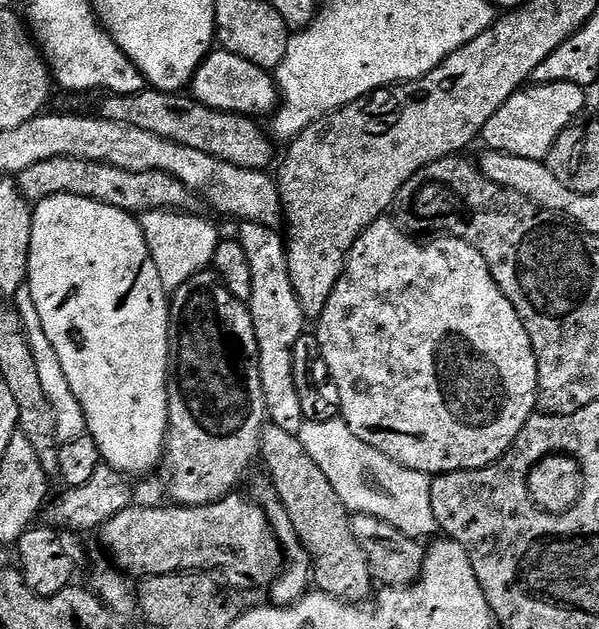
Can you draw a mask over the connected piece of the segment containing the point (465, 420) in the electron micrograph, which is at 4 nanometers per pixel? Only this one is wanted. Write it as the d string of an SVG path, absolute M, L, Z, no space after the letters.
M391 218L375 219L360 234L358 241L354 241L345 258L342 277L338 285L334 285L334 293L330 293L330 301L326 301L326 309L322 309L314 328L319 358L321 355L328 366L328 375L336 386L338 411L344 423L350 425L350 433L354 433L358 441L366 441L370 449L378 449L378 453L390 457L390 461L429 477L448 475L452 471L473 471L498 462L514 445L518 433L522 433L526 421L538 407L538 361L530 333L526 333L526 325L518 317L514 305L510 305L508 298L500 292L482 253L478 253L474 245L451 237L437 239L440 239L437 243L423 247L409 232L401 231Z

